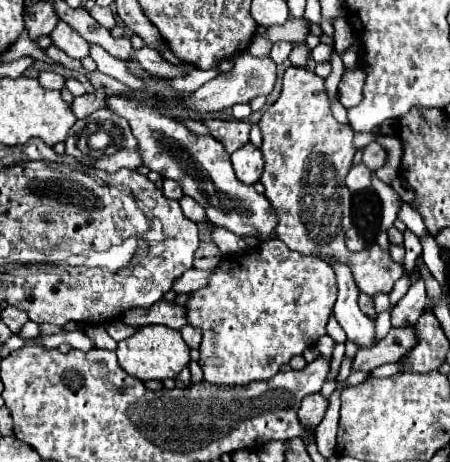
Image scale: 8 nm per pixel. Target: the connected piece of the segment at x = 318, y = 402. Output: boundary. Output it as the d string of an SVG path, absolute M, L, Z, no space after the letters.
M321 393L307 395L307 399L303 399L301 409L297 413L299 421L305 425L311 425L311 427L317 427L323 419L327 407L329 407L329 399L325 399Z

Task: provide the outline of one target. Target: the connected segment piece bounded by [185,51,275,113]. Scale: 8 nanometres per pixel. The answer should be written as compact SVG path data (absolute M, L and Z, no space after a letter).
M239 53L233 57L233 69L227 75L217 75L215 79L207 81L205 85L201 85L193 95L189 95L185 99L185 105L189 109L195 111L221 111L227 107L233 107L237 103L249 103L253 97L259 95L269 95L273 91L275 85L275 61L271 59L271 55L263 55L263 57L253 57L251 53Z

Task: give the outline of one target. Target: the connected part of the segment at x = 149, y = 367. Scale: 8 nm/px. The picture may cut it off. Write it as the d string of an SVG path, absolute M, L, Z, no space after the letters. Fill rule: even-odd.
M163 325L139 327L129 339L119 341L115 353L117 353L119 363L123 363L123 369L141 381L149 381L149 379L163 381L167 377L177 377L179 371L191 361L189 347L185 345L181 331L169 329Z

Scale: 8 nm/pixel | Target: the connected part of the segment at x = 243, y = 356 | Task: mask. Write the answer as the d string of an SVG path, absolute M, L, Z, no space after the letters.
M279 239L261 243L255 251L243 255L231 255L227 263L231 269L211 269L207 285L193 291L185 303L187 323L203 331L199 365L205 381L215 385L243 385L271 379L281 365L289 363L291 357L301 355L307 347L315 345L321 335L325 335L325 325L337 295L335 271L323 259L299 255Z

